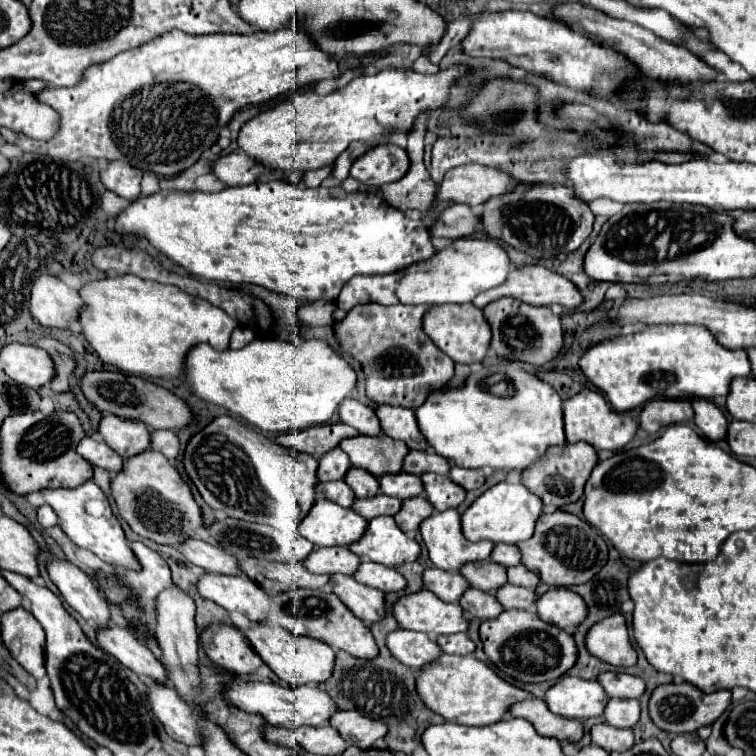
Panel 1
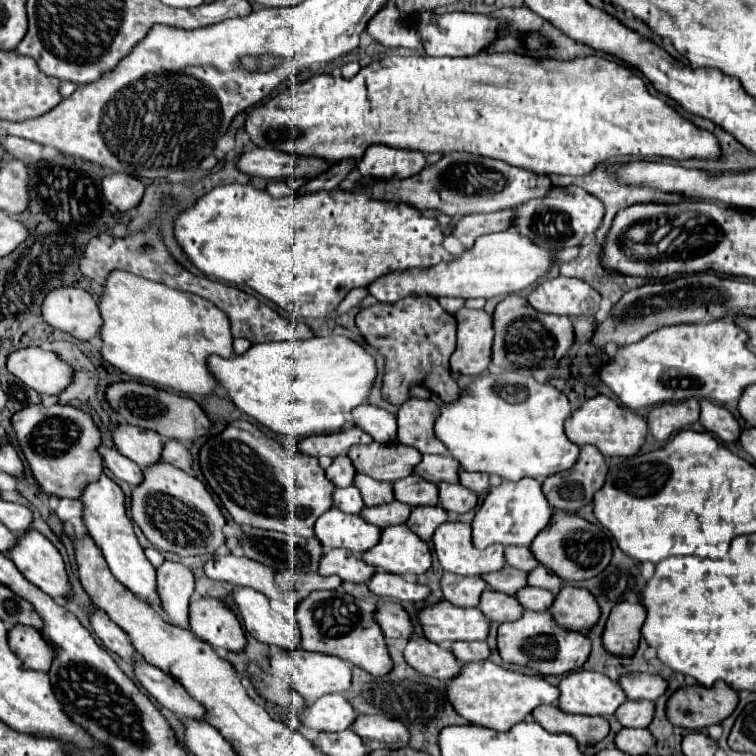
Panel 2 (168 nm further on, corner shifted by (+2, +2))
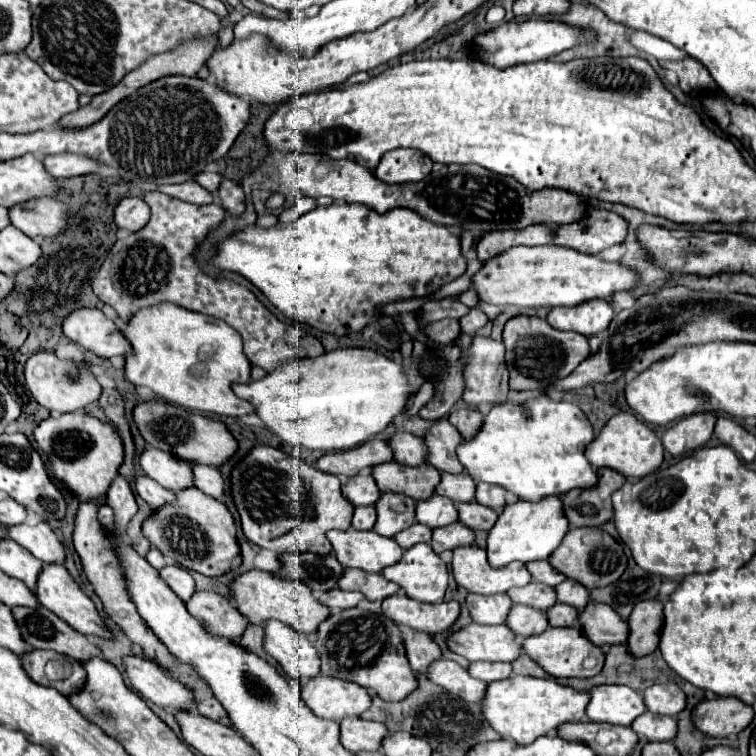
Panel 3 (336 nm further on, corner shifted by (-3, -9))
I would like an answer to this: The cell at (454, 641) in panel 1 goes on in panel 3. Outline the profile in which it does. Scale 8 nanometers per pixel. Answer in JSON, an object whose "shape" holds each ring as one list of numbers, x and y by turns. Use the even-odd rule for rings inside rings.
{"shape":[[472,662,468,672,470,672,470,676,490,684,494,680,510,678,512,676,512,664,506,664,506,662]]}

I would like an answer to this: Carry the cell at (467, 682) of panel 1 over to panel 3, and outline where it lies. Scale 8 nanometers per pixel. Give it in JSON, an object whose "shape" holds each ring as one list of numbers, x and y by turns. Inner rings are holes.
{"shape":[[512,676,508,680,496,680,488,684,488,692,484,698,484,718,490,720,490,726,506,740,514,740,516,744,532,744,538,736,546,734,556,734,558,726,564,722,580,722,586,718,586,704,588,692,584,690,574,690,570,686,558,684,554,678,530,678,530,676]]}

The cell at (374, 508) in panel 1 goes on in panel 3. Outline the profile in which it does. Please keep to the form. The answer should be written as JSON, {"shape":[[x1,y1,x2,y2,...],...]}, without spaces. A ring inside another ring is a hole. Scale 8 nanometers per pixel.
{"shape":[[414,524,406,530,402,530,400,534,396,534,394,540,406,550,406,548,412,548,414,544,418,544,418,542,430,542,432,540,432,530,424,524]]}

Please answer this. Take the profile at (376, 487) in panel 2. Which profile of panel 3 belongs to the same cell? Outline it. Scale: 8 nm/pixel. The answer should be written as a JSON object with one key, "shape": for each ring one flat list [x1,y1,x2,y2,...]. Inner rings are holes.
{"shape":[[394,492,382,494,382,498,376,502,378,522,374,526,374,532,386,538,392,538,398,532,410,528,410,524,416,524,414,508,416,508,416,502,410,500,408,496,400,496]]}

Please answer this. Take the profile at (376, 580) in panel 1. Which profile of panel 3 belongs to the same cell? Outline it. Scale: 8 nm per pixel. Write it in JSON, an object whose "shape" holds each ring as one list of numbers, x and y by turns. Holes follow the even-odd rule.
{"shape":[[394,594,382,602,382,612,396,624,408,626,434,638,436,634,446,632,458,620,460,604,456,600,424,604,404,594]]}

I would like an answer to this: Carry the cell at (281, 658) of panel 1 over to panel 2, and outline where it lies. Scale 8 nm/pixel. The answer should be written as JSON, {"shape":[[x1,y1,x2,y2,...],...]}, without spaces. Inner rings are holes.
{"shape":[[281,647,269,649,269,663,271,671,289,683,305,701,315,701,325,693,341,693,351,685,351,663,329,653,309,653,303,649,287,651]]}

